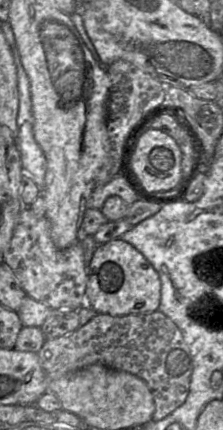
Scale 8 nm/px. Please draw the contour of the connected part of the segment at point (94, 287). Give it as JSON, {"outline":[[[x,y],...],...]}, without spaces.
{"outline":[[[117,238],[96,247],[88,265],[85,305],[112,316],[146,314],[159,309],[160,297],[157,271],[134,246]]]}

